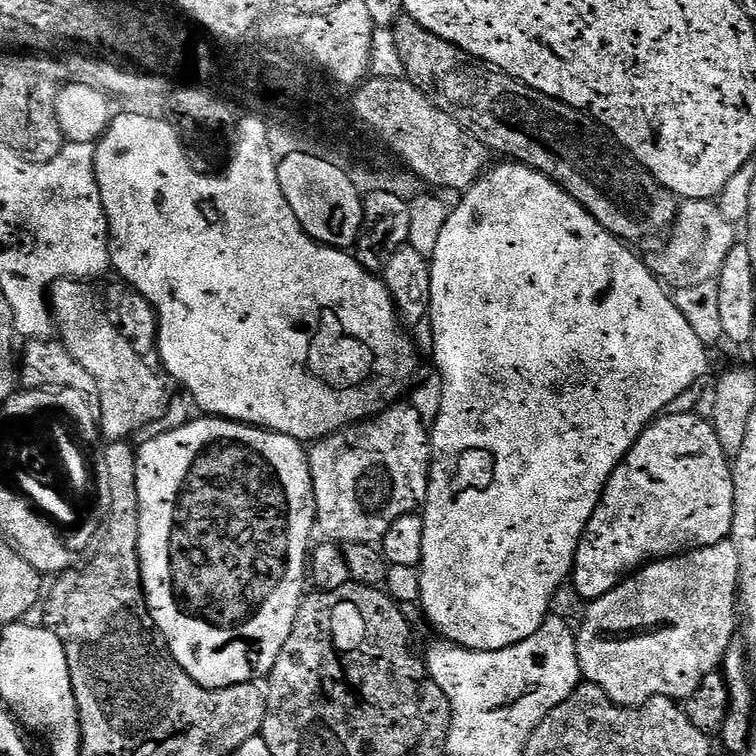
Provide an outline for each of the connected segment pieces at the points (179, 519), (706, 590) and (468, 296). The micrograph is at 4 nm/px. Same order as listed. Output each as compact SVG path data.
M205 415L204 420L192 420L189 424L180 424L177 428L172 428L169 432L164 432L161 436L156 436L153 440L148 440L144 445L139 445L136 462L138 464L138 530L140 531L140 581L144 587L144 605L150 610L150 618L154 618L156 628L164 635L168 642L168 652L198 682L198 686L203 688L229 688L235 684L251 684L267 677L271 672L278 654L282 654L282 646L286 646L286 638L290 638L290 630L294 626L294 618L298 614L302 597L305 595L304 580L306 584L306 569L310 559L310 545L312 540L312 528L317 527L316 523L316 503L314 502L314 490L312 489L312 479L310 478L310 466L308 465L308 454L305 445L301 441L290 438L286 434L271 432L265 428L255 428L253 424L242 424L238 420L222 420L218 416Z
M729 539L718 542L714 546L696 548L692 552L684 552L681 556L669 556L667 560L653 560L651 564L645 564L643 568L631 573L614 590L610 590L602 598L591 601L587 605L588 613L584 616L580 628L576 632L576 649L578 650L578 662L583 679L590 684L596 684L616 704L624 708L637 708L640 704L650 702L650 698L665 696L677 702L687 701L689 696L700 688L711 672L717 671L723 665L724 655L733 647L738 636L738 554L734 550Z
M500 162L497 168L489 167L484 175L459 197L459 200L460 205L449 211L446 226L442 226L442 238L438 238L438 246L434 246L434 254L430 257L432 265L432 285L430 286L430 294L432 295L432 311L430 313L432 356L436 359L434 368L440 373L440 381L442 382L442 406L438 410L438 418L430 426L432 469L428 479L428 493L422 505L424 529L422 530L422 562L419 566L420 598L418 604L419 607L424 607L425 618L436 627L437 633L435 635L437 637L456 644L459 648L469 648L475 652L493 652L494 650L502 650L506 646L514 646L518 642L530 638L530 634L534 634L534 630L538 630L538 626L542 626L542 622L548 619L550 615L548 607L551 606L556 591L563 584L566 584L566 581L571 577L572 563L576 557L580 539L602 498L606 482L614 474L618 465L627 458L634 442L638 442L638 438L648 429L649 424L668 409L670 402L674 402L674 398L678 398L678 394L693 391L697 387L695 384L710 370L710 356L705 345L700 343L698 334L694 334L690 322L686 322L686 318L682 318L682 310L678 310L675 299L666 291L665 285L656 279L656 275L648 269L647 263L641 257L639 260L628 249L631 247L625 241L619 240L617 236L606 231L582 205L574 202L574 198L570 198L570 194L566 194L566 190L559 188L553 180L546 178L538 170L528 168L525 164Z

